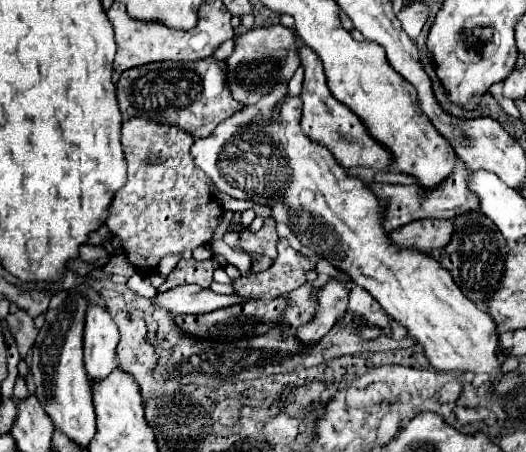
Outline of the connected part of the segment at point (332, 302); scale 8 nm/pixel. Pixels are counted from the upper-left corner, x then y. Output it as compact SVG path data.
M331 277L325 283L325 287L321 287L319 291L319 307L317 307L313 321L299 327L295 335L303 343L317 343L337 323L337 319L347 311L349 293L351 289L347 281L339 277Z

